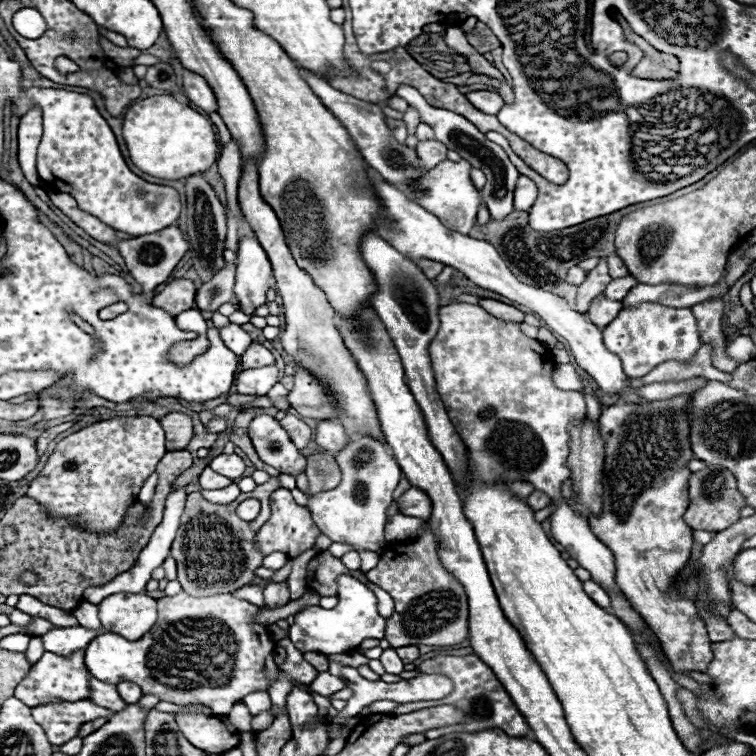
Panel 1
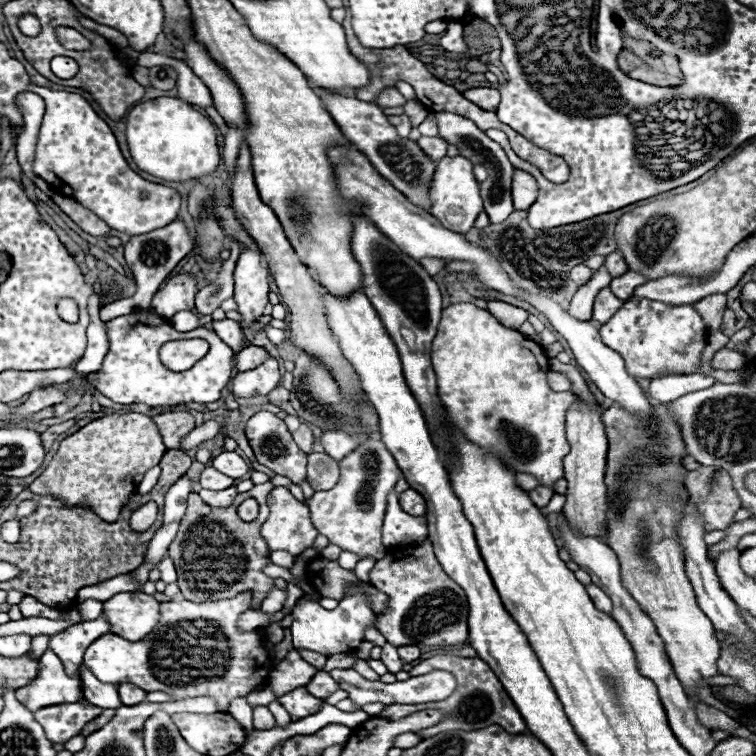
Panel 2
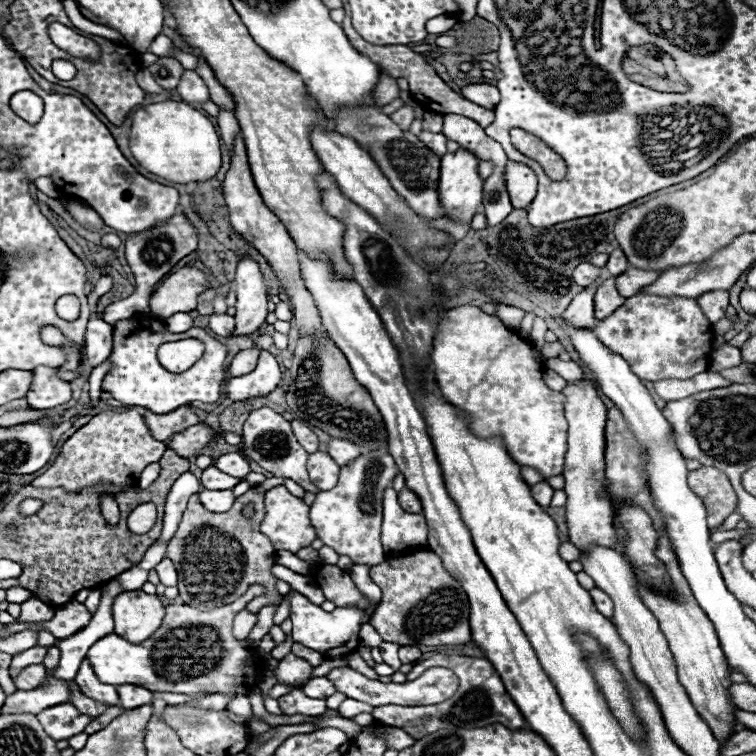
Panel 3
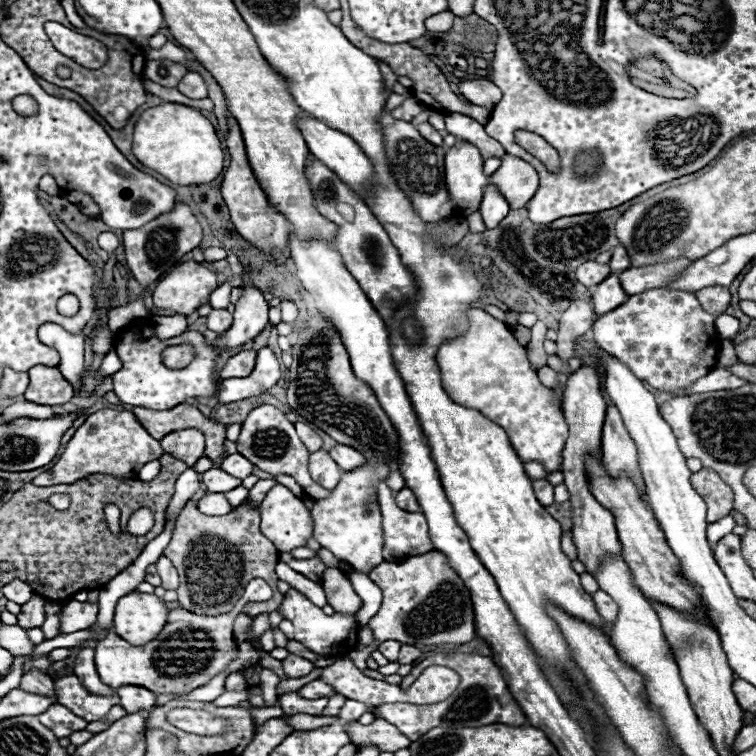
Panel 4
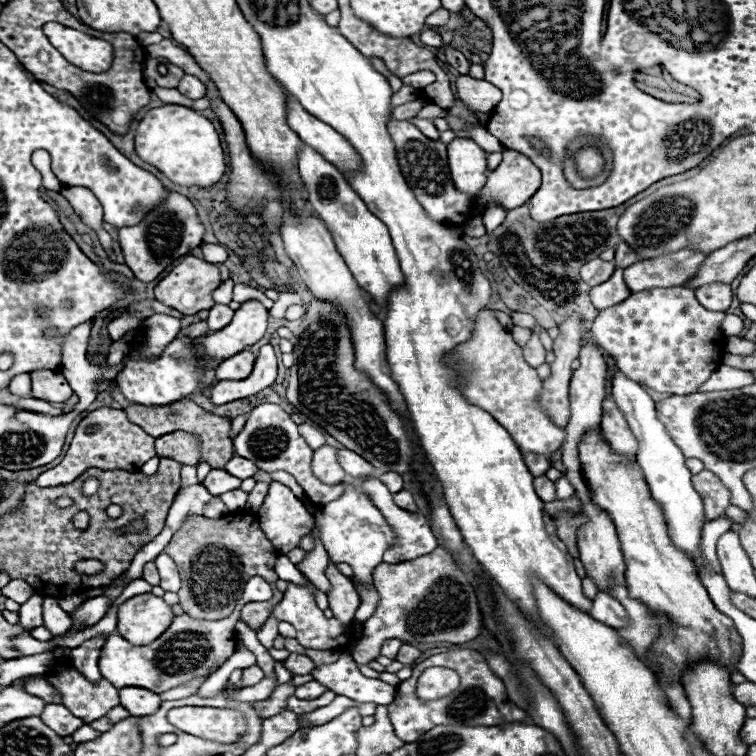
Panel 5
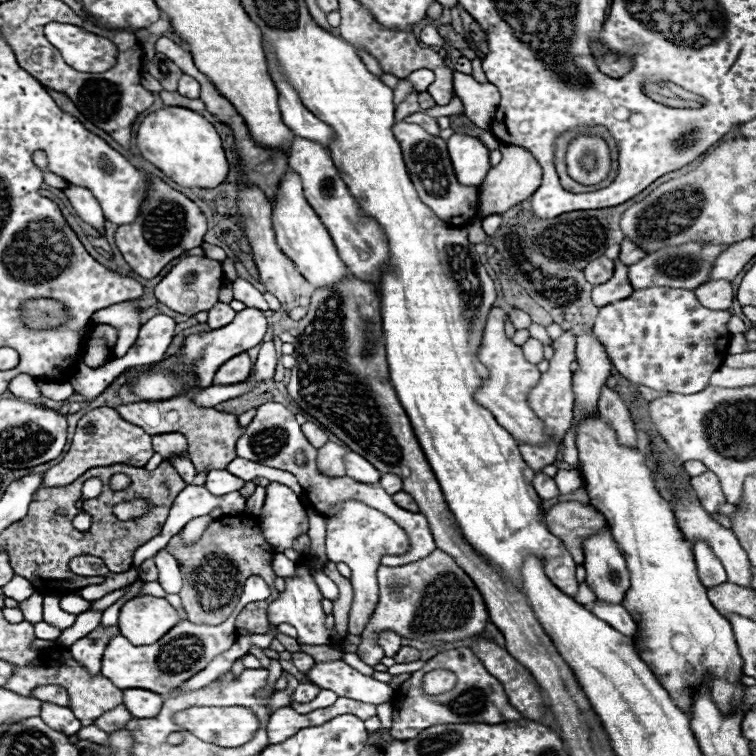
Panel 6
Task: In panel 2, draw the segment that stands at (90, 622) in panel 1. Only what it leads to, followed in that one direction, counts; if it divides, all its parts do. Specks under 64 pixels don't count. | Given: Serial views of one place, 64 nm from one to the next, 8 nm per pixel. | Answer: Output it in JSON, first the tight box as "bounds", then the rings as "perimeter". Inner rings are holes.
{"bounds":[78,600,102,620],"perimeter":[[[86,600],[78,608],[80,608],[80,614],[84,616],[84,620],[94,620],[94,618],[98,618],[98,614],[102,614],[102,602],[100,600]]]}

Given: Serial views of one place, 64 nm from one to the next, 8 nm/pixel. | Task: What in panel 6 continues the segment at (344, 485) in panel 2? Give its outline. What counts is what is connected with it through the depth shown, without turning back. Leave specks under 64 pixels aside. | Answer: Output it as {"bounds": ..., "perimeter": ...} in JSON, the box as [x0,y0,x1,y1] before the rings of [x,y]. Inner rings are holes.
{"bounds":[326,502,408,636],"perimeter":[[[344,502],[338,506],[338,516],[336,518],[326,518],[326,544],[328,544],[328,560],[332,562],[344,562],[352,568],[352,586],[354,586],[354,604],[350,612],[350,622],[348,622],[348,632],[360,636],[362,630],[366,628],[370,616],[376,610],[378,604],[378,582],[376,582],[376,570],[380,566],[380,558],[384,555],[402,556],[408,552],[408,534],[394,524],[388,516],[382,512],[362,504],[362,502]]]}

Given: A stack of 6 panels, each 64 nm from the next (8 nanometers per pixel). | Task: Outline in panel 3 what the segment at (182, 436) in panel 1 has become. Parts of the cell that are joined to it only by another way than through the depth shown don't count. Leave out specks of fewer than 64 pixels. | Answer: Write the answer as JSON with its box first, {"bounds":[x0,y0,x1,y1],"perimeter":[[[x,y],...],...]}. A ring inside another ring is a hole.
{"bounds":[142,406,200,440],"perimeter":[[[180,406],[168,414],[154,414],[150,410],[142,412],[146,424],[150,426],[150,432],[156,440],[168,440],[168,436],[178,434],[190,426],[200,424],[200,418],[192,412],[190,406]]]}

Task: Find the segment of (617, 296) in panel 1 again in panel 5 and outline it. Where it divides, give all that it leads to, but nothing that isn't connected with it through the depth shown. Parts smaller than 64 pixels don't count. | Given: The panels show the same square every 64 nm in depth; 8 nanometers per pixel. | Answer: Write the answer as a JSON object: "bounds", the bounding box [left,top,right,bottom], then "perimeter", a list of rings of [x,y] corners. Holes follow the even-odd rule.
{"bounds":[624,248,706,292],"perimeter":[[[682,248],[680,252],[656,256],[656,260],[640,260],[628,266],[624,270],[624,280],[632,292],[658,286],[686,286],[706,258],[706,252]]]}

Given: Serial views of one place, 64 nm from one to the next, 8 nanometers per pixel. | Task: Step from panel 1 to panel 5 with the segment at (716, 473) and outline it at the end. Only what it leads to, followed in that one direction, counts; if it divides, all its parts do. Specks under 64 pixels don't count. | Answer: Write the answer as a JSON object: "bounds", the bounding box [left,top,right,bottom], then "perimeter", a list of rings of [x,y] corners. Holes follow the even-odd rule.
{"bounds":[692,470,730,520],"perimeter":[[[702,470],[692,476],[692,484],[704,502],[704,514],[708,520],[716,520],[724,514],[724,508],[730,504],[730,492],[722,486],[716,474]]]}

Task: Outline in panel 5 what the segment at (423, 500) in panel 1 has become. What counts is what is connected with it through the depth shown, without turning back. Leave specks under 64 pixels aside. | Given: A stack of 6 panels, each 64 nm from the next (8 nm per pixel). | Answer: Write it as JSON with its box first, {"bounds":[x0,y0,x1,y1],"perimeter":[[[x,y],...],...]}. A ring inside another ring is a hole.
{"bounds":[394,490,418,512],"perimeter":[[[400,490],[394,494],[394,502],[400,506],[400,508],[408,508],[408,512],[418,512],[418,506],[412,498],[412,494],[408,490]]]}

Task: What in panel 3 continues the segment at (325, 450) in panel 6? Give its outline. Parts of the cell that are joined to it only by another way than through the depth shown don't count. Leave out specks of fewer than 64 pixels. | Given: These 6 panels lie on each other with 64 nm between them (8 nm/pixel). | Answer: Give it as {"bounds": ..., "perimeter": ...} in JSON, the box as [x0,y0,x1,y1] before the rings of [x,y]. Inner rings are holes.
{"bounds":[308,452,340,490],"perimeter":[[[314,452],[308,456],[308,472],[320,490],[330,490],[338,482],[340,466],[326,452]]]}

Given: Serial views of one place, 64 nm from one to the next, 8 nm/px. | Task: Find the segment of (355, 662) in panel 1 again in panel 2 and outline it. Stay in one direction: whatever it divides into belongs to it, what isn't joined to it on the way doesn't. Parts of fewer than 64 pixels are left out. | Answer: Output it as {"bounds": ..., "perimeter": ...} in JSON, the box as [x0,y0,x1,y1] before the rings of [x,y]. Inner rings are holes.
{"bounds":[322,654,356,672],"perimeter":[[[338,654],[338,656],[330,656],[326,666],[322,668],[322,672],[330,672],[334,668],[352,668],[356,656],[354,654]]]}

